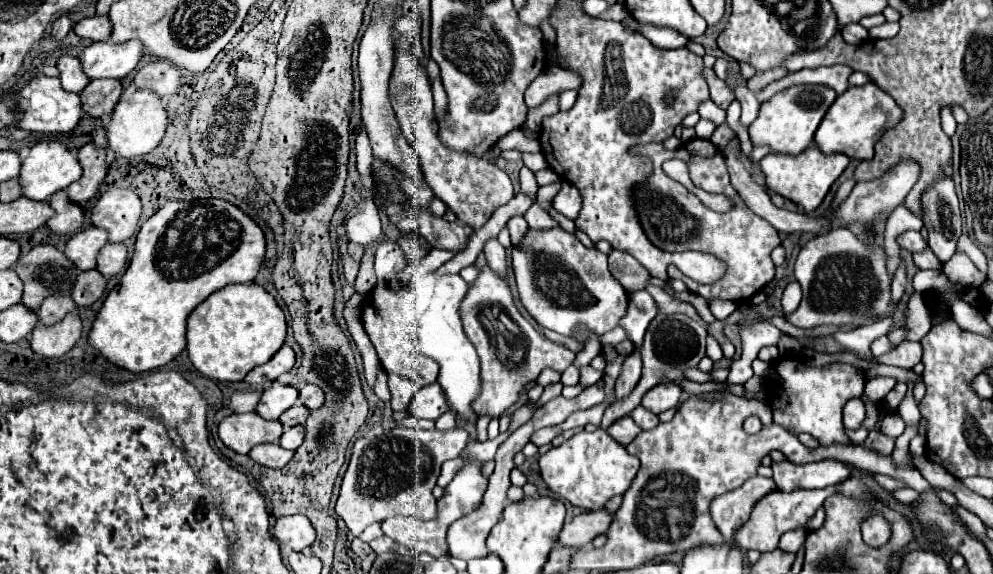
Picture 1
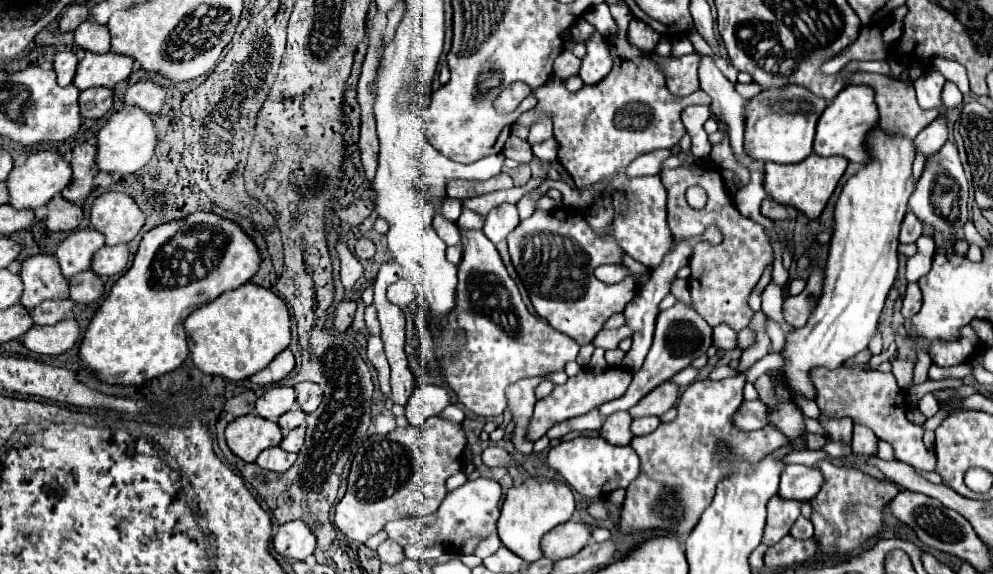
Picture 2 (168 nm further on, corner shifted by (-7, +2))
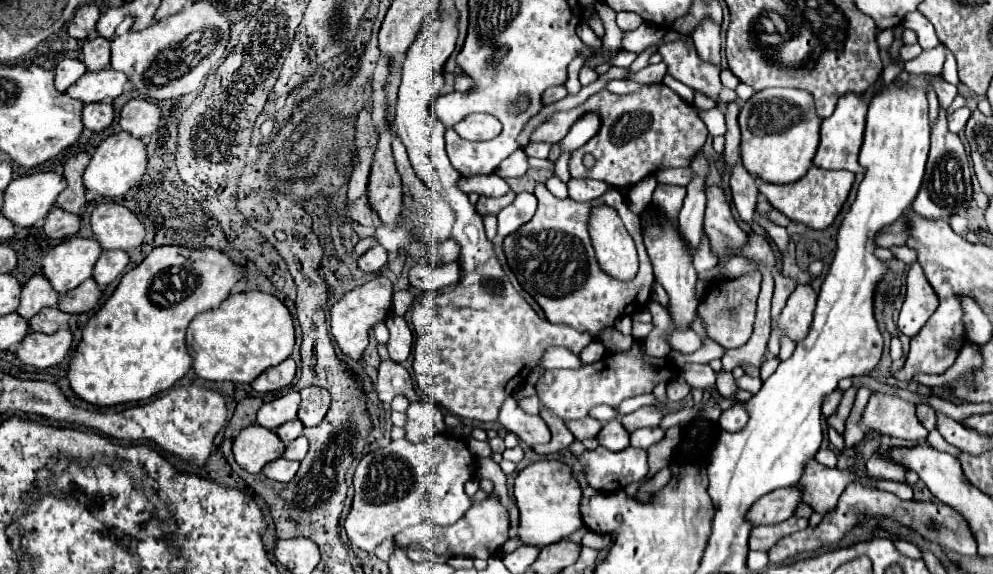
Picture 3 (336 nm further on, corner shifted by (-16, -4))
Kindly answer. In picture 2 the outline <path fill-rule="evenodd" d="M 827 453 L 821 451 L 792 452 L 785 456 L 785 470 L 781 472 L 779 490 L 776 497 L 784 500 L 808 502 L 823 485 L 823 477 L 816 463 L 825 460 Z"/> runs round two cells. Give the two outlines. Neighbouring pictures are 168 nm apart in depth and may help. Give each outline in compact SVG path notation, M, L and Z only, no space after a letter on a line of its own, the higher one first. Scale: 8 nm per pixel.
M805 449L805 451L792 452L785 456L785 466L787 465L805 465L807 466L816 466L816 463L819 461L825 460L828 456L827 453L821 451L821 449L817 451L811 451L811 449Z
M787 465L781 472L779 490L776 497L784 500L808 502L823 485L823 477L816 466Z

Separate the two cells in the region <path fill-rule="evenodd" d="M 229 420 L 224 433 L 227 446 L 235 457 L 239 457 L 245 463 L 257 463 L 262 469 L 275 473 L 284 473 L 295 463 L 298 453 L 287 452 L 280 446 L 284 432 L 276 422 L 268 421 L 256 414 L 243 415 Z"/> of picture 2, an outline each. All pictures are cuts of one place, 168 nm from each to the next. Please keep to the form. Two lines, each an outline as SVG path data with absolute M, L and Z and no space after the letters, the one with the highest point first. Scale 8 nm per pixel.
M249 414L229 420L224 431L227 446L245 463L255 463L259 453L280 446L283 440L284 432L279 425L259 415Z
M276 446L259 453L255 463L267 471L284 473L292 467L297 457L298 453L290 453L283 450L281 446Z

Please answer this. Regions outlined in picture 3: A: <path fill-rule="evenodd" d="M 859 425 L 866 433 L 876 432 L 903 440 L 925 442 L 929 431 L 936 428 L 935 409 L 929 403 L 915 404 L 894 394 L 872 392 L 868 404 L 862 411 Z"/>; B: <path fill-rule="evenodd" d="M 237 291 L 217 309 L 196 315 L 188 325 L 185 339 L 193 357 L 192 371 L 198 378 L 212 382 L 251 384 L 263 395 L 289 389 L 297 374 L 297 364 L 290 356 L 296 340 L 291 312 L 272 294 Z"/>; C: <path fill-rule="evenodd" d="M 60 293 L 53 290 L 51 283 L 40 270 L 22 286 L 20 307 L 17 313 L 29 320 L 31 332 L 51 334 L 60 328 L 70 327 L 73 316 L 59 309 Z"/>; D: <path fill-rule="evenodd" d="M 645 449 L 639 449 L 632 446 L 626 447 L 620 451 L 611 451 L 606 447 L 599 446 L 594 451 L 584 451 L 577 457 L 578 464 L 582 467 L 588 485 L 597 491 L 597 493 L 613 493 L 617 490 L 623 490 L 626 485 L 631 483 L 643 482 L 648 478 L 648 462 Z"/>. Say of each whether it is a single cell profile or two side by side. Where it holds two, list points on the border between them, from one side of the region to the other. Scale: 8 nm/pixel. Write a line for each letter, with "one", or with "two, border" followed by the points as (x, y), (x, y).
A: two, border (917, 404), (915, 407), (916, 416), (928, 432)
B: two, border (290, 357), (287, 356), (278, 364), (269, 366), (250, 383)
C: two, border (57, 307), (55, 305), (44, 306), (29, 320)
D: one

